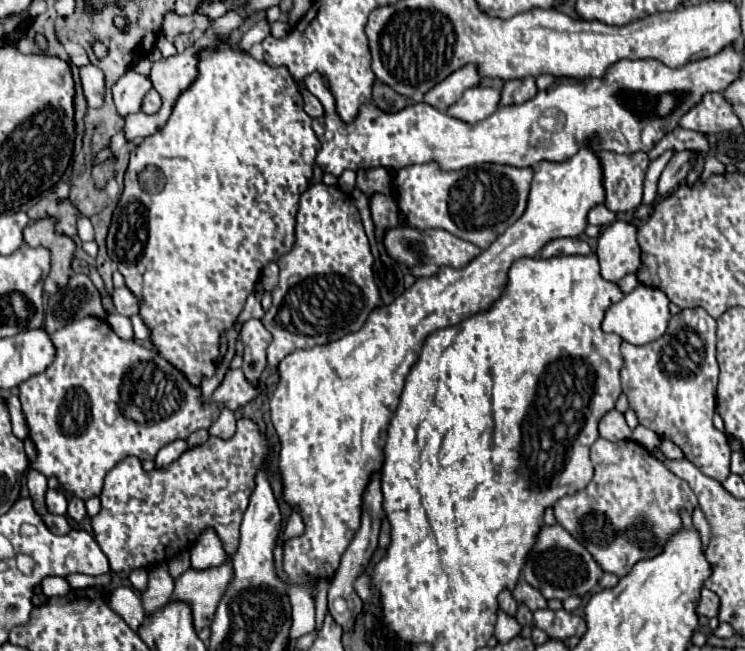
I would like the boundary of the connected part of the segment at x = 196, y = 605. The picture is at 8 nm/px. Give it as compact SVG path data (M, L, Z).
M228 557L218 567L188 569L186 573L182 573L176 579L172 599L180 599L180 601L186 601L192 605L196 631L200 631L212 623L218 601L224 595L232 577L234 577L234 569L232 569L232 561Z

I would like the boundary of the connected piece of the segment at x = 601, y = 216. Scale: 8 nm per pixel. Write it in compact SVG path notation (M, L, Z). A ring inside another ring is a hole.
M596 205L594 209L590 209L588 213L588 223L590 225L598 225L598 227L606 227L610 223L616 221L616 213L612 213L610 209L606 209L606 205Z

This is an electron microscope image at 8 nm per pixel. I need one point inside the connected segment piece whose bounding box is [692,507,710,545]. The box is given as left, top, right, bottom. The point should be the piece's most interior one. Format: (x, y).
(700, 523)

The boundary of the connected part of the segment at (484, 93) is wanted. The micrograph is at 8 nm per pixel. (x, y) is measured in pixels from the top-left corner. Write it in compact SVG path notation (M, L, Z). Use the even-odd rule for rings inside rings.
M478 85L468 89L460 97L460 101L452 105L446 113L462 121L476 123L482 121L484 117L490 117L498 107L500 107L500 89Z

